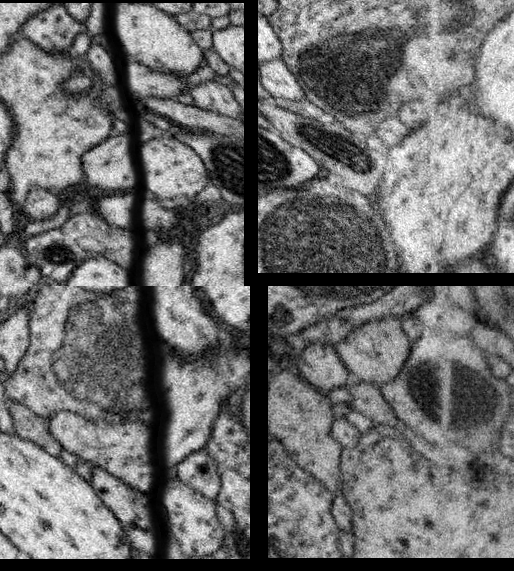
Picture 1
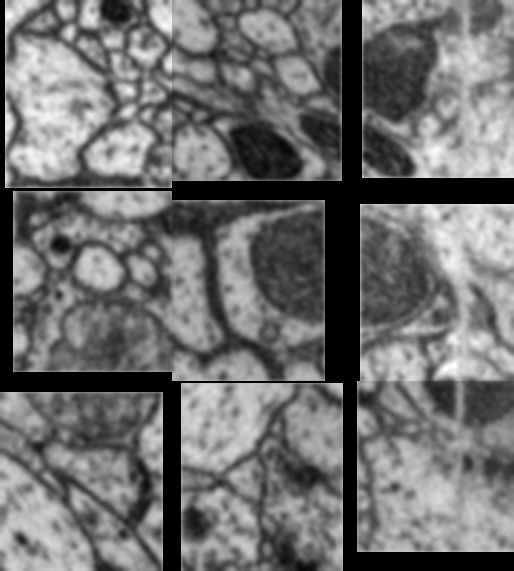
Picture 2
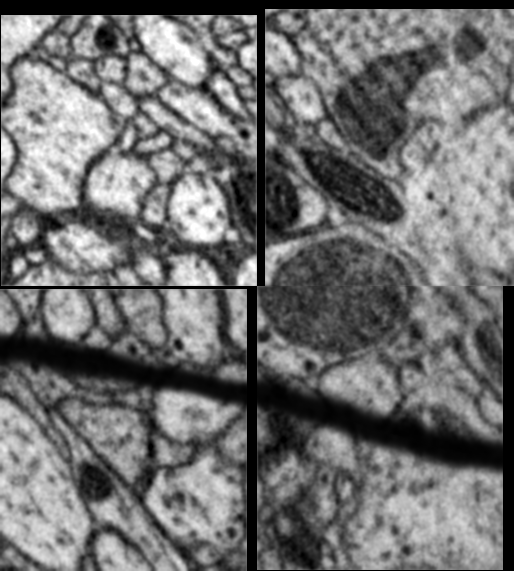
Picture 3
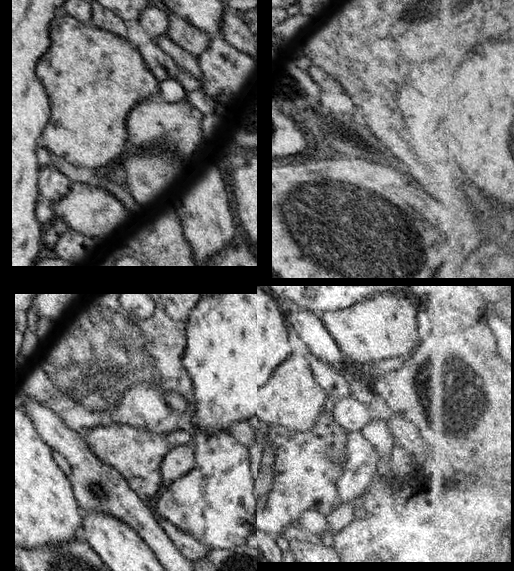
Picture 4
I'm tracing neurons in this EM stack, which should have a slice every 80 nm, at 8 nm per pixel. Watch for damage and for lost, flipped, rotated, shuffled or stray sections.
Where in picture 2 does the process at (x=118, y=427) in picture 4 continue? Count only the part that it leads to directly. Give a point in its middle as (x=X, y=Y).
(x=111, y=475)

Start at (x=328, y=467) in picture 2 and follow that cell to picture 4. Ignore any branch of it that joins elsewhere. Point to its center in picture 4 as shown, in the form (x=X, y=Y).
(x=291, y=399)

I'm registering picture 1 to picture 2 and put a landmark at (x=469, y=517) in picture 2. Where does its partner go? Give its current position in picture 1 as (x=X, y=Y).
(x=453, y=524)

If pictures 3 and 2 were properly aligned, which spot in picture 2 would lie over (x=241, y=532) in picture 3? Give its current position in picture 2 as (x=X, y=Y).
(x=259, y=547)

